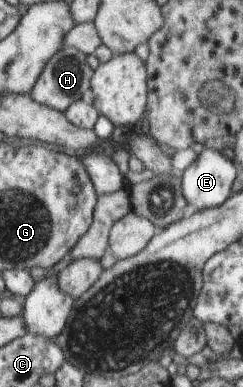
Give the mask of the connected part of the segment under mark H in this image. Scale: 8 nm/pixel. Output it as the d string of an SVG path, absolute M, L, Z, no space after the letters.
M63 47L59 50L47 62L41 76L34 84L34 88L29 92L32 99L39 104L63 112L75 101L87 99L91 90L90 82L94 75L93 68L87 63L87 56L84 52L73 47Z

